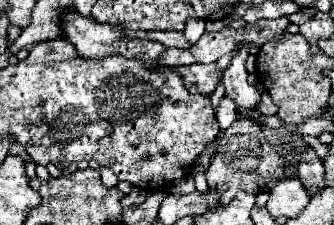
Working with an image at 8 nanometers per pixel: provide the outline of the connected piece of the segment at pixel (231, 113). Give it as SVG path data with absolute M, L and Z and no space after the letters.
M224 96L217 108L216 116L221 128L220 132L225 131L235 120L238 119L236 103L227 96Z

